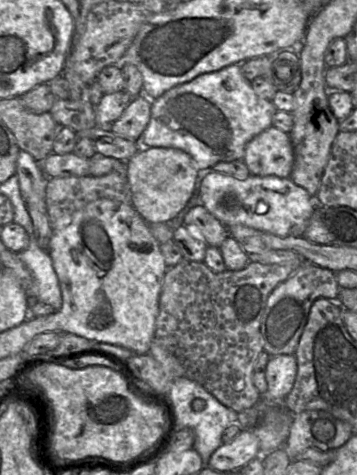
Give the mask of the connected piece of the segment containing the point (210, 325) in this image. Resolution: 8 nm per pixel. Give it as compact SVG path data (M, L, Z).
M183 258L177 265L168 268L165 273L159 297L159 312L156 319L154 341L157 341L159 344L161 344L168 352L170 352L182 363L185 368L185 376L182 377L187 377L190 380L199 383L224 406L232 409L236 413L240 413L255 406L258 402L260 402L260 396L262 396L253 383L253 372L257 358L263 351L261 322L266 302L271 292L279 284L293 275L300 266L300 262L280 265L267 265L258 262L249 262L244 269L239 271L231 271L226 269L223 272L215 273L204 262L190 261Z

